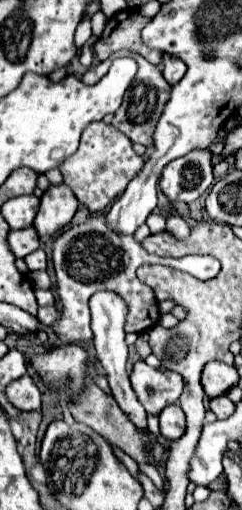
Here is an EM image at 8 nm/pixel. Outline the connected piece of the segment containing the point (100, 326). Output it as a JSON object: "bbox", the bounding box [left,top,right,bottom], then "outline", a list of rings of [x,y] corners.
{"bbox":[89,293,147,433],"outline":[[[95,293],[89,301],[91,307],[91,329],[93,329],[93,343],[97,349],[97,359],[101,361],[103,369],[107,371],[107,379],[109,379],[109,387],[111,387],[111,395],[117,401],[117,405],[123,409],[123,413],[131,419],[131,423],[147,433],[147,413],[143,409],[143,405],[137,401],[131,383],[129,383],[129,375],[125,373],[125,361],[127,361],[127,343],[125,343],[125,317],[127,317],[127,305],[125,301],[121,301],[121,297],[113,295],[113,293]]]}

